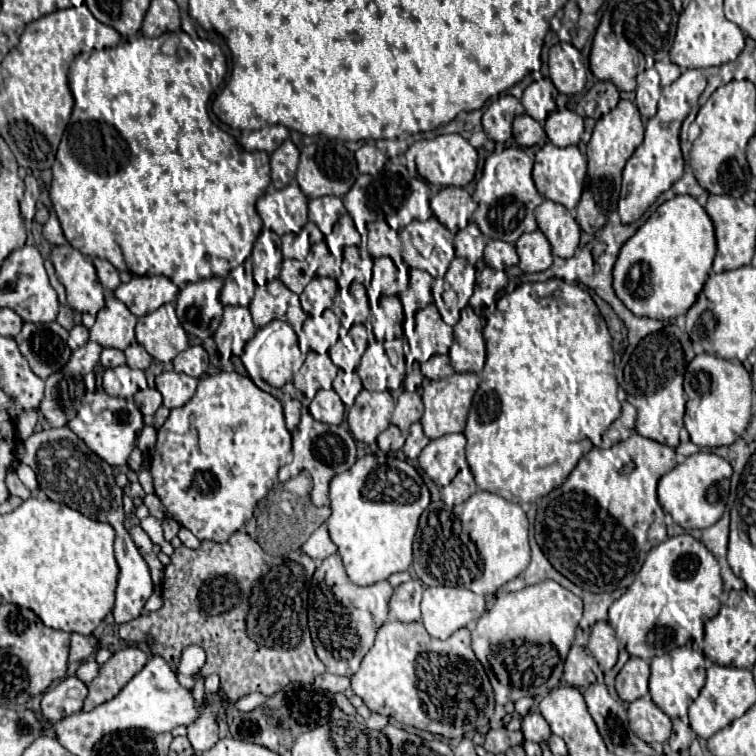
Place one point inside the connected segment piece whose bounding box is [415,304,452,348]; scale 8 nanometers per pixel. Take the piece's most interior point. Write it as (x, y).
(428, 317)

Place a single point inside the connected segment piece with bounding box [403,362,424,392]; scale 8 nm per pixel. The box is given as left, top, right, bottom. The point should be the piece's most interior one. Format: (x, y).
(413, 380)

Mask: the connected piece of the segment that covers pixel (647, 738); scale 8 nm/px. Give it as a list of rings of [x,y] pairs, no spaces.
[[[650,696],[638,698],[628,706],[630,728],[644,742],[666,742],[672,736],[672,718],[664,714]]]

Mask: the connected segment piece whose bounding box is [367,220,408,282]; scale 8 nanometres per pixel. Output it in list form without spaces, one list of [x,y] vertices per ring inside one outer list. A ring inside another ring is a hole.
[[[384,220],[370,222],[368,229],[368,252],[378,258],[378,256],[390,256],[398,268],[398,280],[408,282],[408,266],[404,264],[400,256],[400,238],[398,232],[392,230]]]

